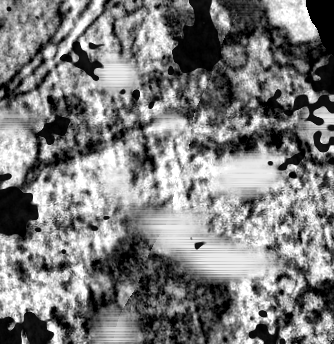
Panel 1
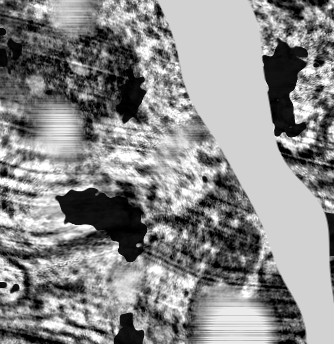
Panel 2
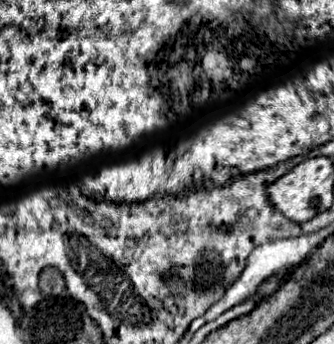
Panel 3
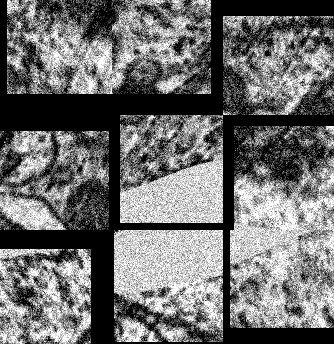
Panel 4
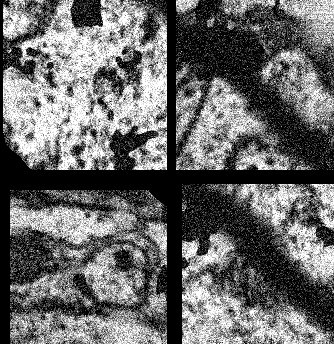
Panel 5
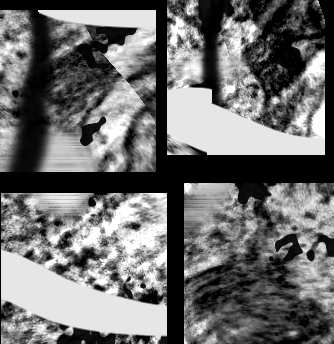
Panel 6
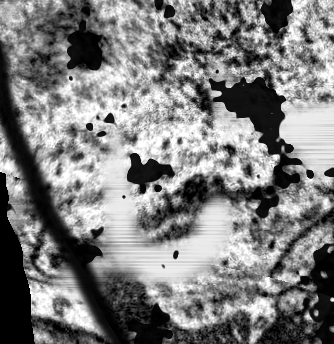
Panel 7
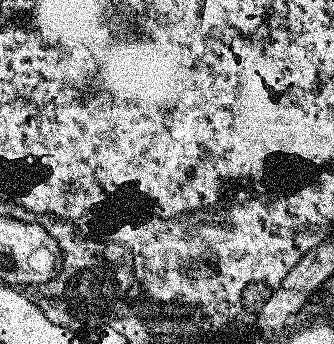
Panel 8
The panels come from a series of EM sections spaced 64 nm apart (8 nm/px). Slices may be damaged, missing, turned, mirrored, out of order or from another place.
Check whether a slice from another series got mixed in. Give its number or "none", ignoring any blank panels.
none

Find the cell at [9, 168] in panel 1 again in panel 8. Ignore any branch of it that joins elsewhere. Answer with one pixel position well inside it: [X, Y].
[7, 252]

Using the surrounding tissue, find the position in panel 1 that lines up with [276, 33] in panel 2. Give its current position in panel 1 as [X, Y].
[279, 275]

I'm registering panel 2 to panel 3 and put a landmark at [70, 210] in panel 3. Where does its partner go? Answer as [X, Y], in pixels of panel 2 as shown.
[239, 216]

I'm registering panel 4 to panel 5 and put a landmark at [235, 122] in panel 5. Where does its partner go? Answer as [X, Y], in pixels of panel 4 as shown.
[175, 19]

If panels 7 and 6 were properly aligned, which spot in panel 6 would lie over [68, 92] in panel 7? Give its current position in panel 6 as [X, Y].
[319, 298]

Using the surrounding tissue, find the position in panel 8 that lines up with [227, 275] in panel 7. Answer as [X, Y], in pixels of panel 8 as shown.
[201, 252]

